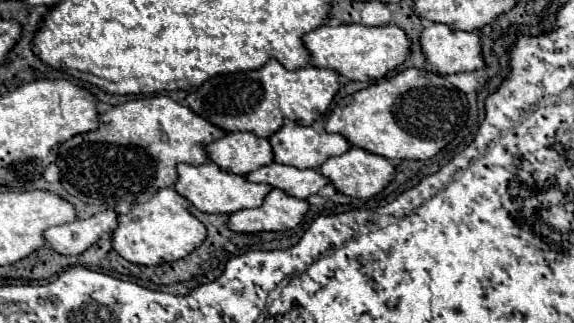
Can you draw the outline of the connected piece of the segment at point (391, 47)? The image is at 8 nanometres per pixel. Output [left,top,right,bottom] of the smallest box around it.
[303,18,409,82]

